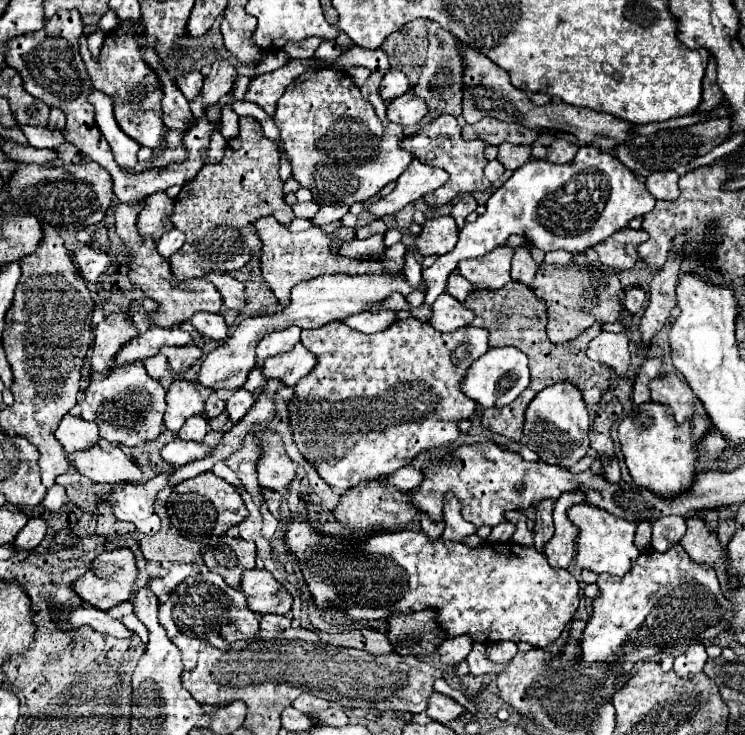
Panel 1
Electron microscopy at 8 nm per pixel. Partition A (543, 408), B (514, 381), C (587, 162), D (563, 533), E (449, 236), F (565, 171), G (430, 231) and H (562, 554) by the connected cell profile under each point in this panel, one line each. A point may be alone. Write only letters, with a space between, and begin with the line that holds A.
A
B
C F
D H
E G

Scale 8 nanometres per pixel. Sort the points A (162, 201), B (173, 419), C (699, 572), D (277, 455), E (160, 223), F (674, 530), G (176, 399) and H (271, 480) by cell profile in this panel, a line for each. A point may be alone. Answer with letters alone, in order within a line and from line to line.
A E
B G
C
D H
F

